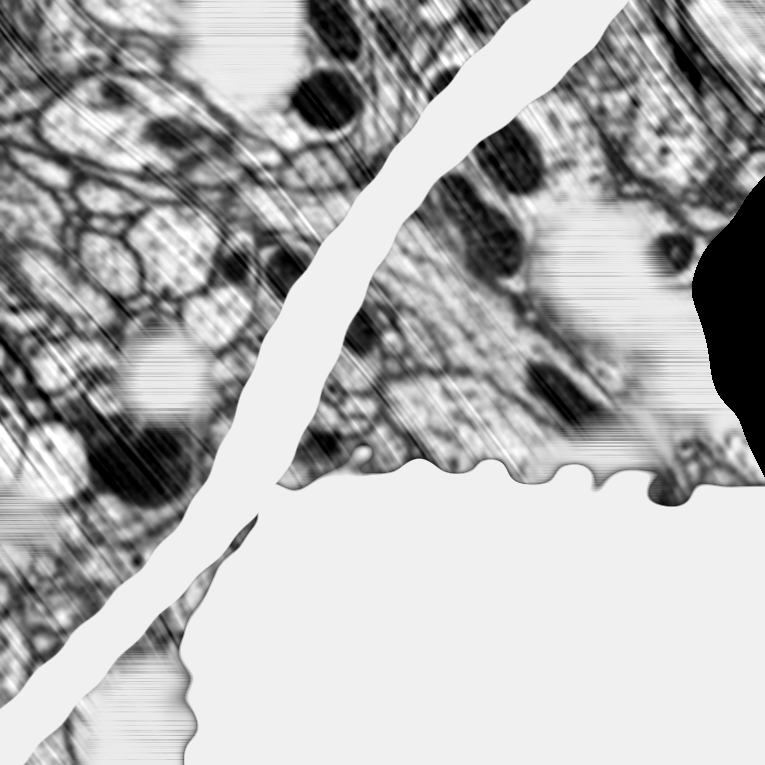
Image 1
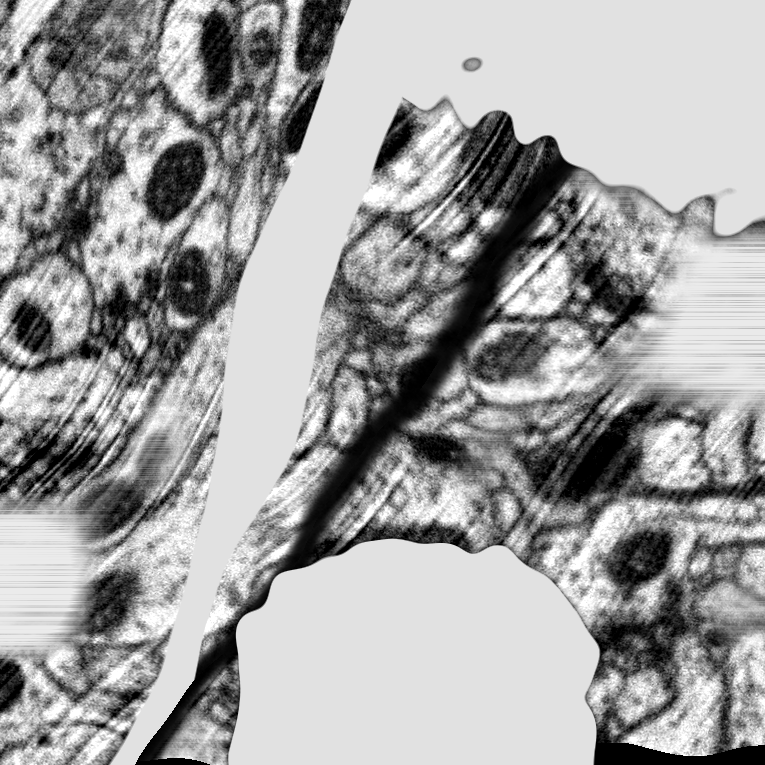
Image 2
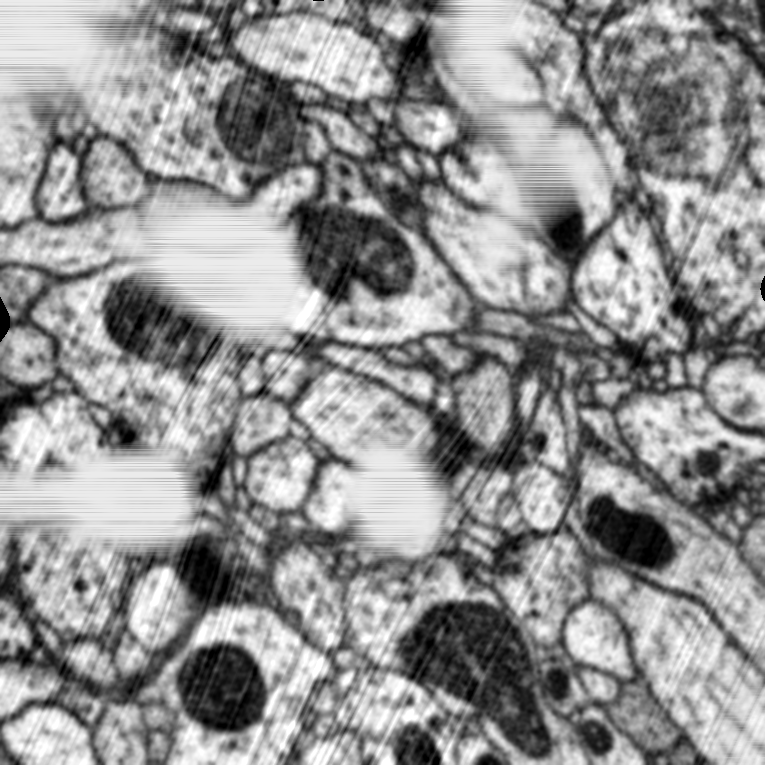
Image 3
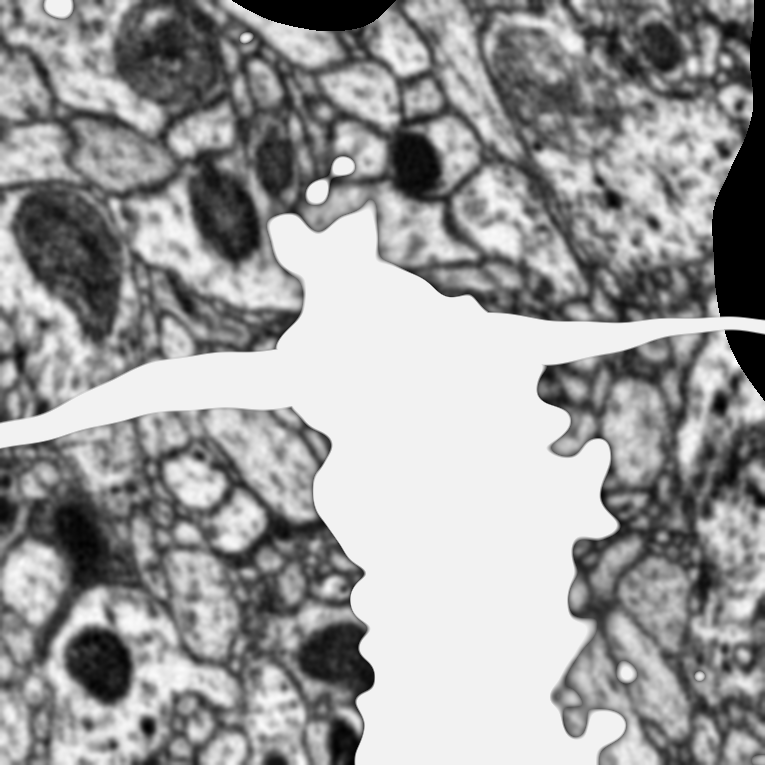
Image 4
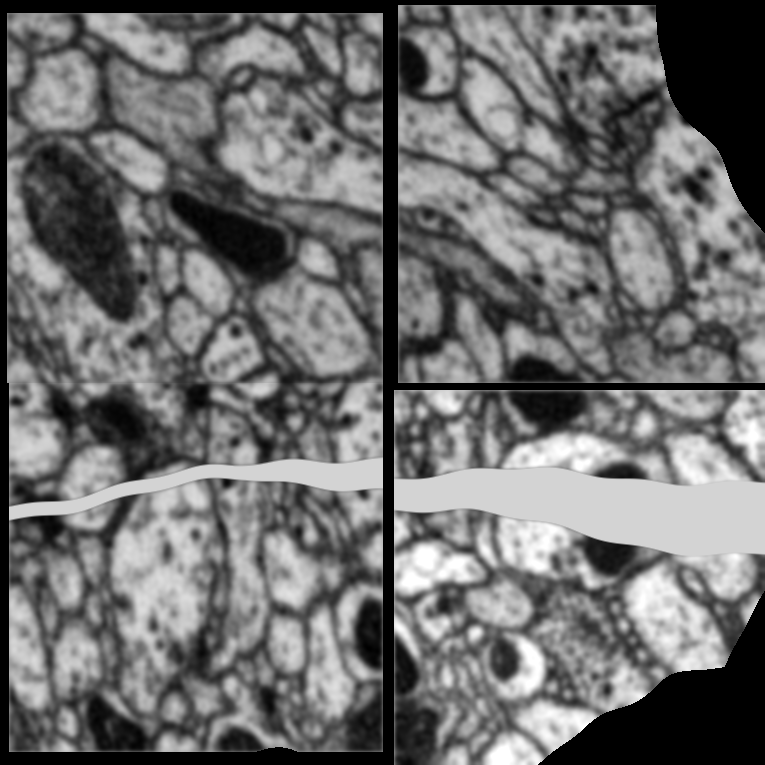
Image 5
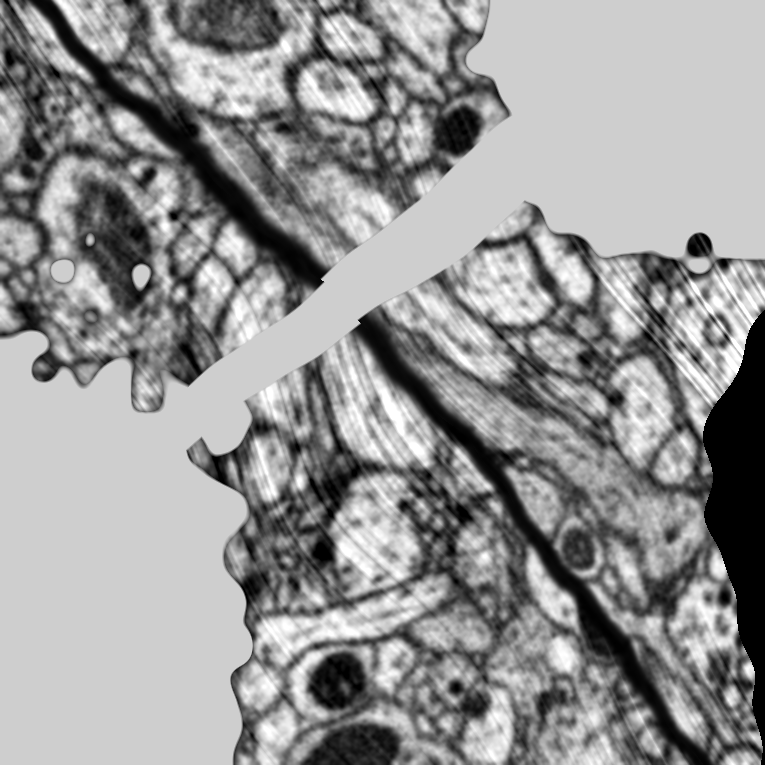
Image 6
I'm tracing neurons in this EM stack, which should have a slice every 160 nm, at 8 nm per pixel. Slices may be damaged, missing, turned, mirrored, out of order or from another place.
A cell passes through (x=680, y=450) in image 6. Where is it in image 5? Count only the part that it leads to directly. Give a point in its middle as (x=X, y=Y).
(x=676, y=331)

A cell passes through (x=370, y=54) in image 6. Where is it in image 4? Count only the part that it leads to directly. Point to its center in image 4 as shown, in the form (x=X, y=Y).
(x=267, y=88)

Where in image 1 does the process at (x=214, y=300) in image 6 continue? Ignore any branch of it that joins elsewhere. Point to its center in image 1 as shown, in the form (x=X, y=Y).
(x=110, y=264)

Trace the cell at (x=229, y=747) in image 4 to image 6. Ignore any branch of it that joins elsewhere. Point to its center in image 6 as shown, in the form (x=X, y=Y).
(x=260, y=688)

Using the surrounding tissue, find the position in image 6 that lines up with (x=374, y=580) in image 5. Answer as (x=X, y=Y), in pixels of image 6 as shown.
(x=352, y=635)

